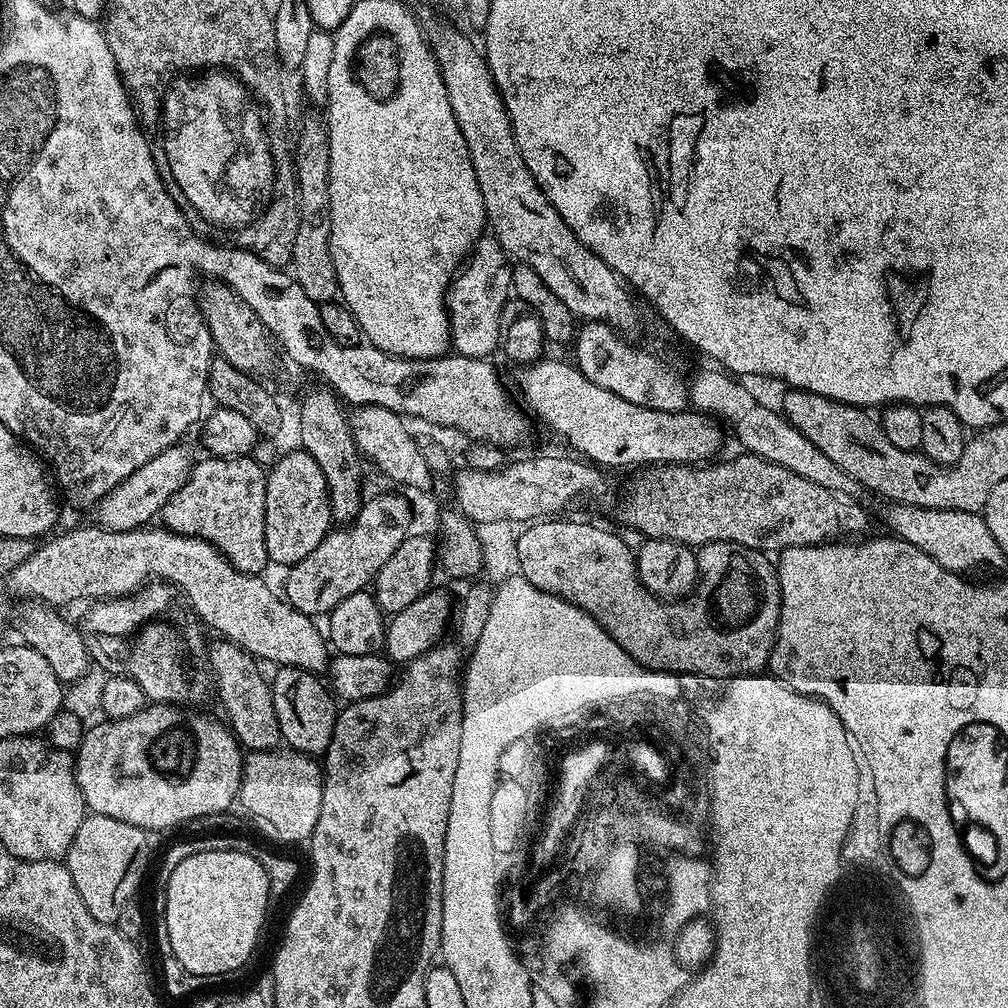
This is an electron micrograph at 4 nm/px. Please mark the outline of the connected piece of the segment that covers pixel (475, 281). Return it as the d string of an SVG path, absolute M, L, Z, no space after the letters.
M485 234L477 240L448 286L448 330L450 344L459 355L483 360L500 348L502 306L512 292L510 257L495 236Z

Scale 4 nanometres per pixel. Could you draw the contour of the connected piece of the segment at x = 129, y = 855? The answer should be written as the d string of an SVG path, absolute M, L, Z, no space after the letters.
M97 812L85 815L82 826L78 826L78 834L74 834L74 842L70 842L70 850L66 863L70 870L70 878L74 878L74 886L86 902L86 910L98 918L98 922L115 925L118 914L121 913L121 901L131 892L132 885L140 874L144 864L144 855L150 848L149 833L138 826L130 826L130 822L118 822L118 818L106 818Z

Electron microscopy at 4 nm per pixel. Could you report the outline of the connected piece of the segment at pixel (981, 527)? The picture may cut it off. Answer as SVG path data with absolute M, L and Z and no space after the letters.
M889 503L884 512L884 520L888 523L887 531L891 535L910 542L922 550L938 566L951 572L968 574L971 568L985 564L988 568L1000 568L1006 564L1002 554L1002 546L990 534L990 526L986 526L983 515L979 512L963 512L962 510L934 510L922 506Z

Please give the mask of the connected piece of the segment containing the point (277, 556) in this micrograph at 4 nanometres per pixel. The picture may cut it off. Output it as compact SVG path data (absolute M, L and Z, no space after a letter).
M303 450L279 457L267 473L264 537L266 554L274 565L291 566L302 562L333 527L332 507L328 501L328 483L314 458Z

